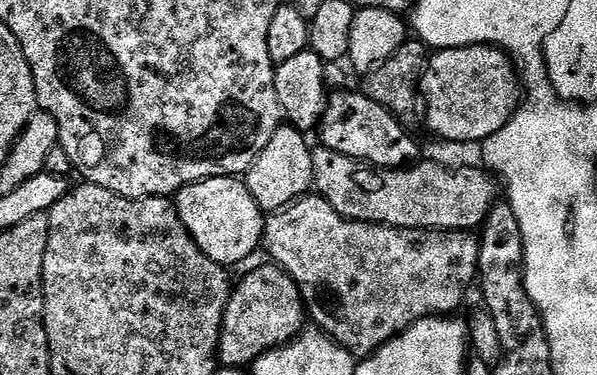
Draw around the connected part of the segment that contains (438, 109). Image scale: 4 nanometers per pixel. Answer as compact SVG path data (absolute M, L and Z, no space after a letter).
M472 44L466 48L442 48L428 57L421 73L419 96L423 101L425 124L437 136L454 140L457 144L485 141L488 136L503 130L507 122L517 113L523 99L523 85L518 69L504 48L494 48L492 44Z

